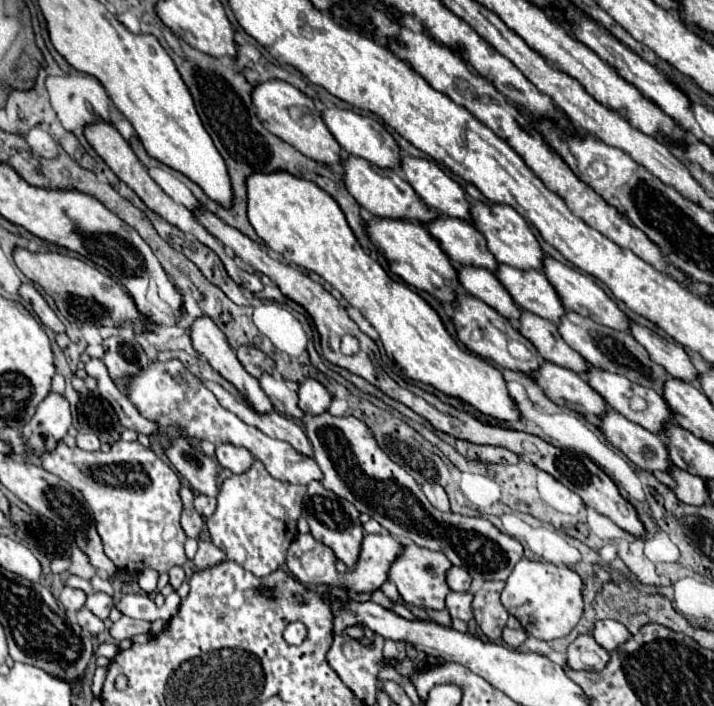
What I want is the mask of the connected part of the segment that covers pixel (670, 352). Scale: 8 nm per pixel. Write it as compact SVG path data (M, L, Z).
M629 321L629 333L639 345L643 345L647 349L649 357L657 365L661 365L671 377L677 377L683 381L697 379L697 371L691 365L685 349L679 343L671 343L665 337L661 337L657 331L643 327L635 321Z

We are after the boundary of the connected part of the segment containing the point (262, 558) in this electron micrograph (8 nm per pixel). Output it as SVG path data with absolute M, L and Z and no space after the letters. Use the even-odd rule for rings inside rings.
M255 461L243 475L233 475L221 485L217 509L207 519L211 543L231 561L251 571L255 577L267 577L285 563L287 549L297 535L297 517L307 487L293 487L265 473L261 461Z

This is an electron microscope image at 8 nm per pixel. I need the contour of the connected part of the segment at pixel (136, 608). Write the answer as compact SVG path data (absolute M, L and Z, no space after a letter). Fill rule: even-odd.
M123 593L115 607L133 619L157 621L164 618L164 611L153 603L153 599L145 593Z

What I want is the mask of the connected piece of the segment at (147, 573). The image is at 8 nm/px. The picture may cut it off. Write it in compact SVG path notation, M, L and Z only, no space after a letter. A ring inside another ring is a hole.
M143 569L139 573L139 587L145 591L145 593L153 593L155 587L157 587L157 579L159 579L159 573L155 569Z

